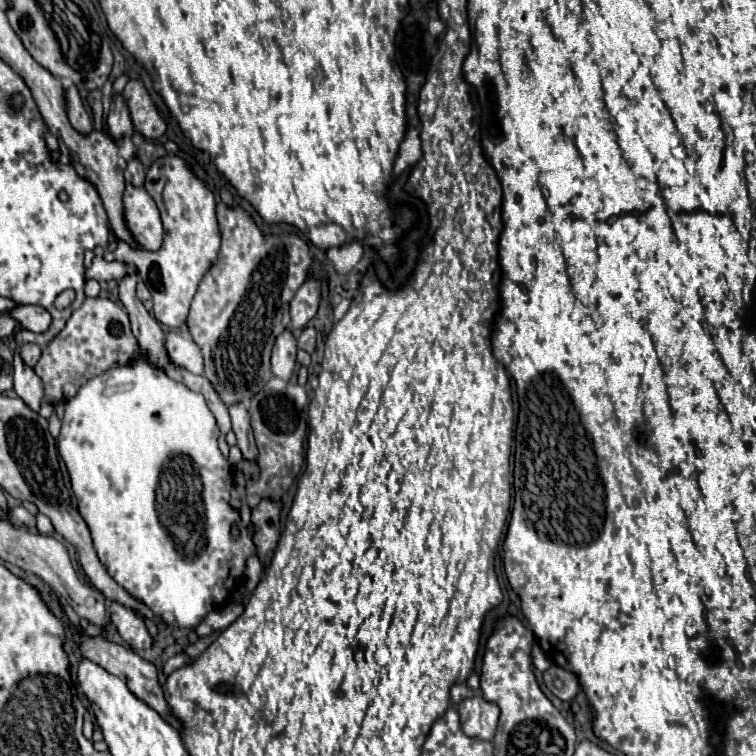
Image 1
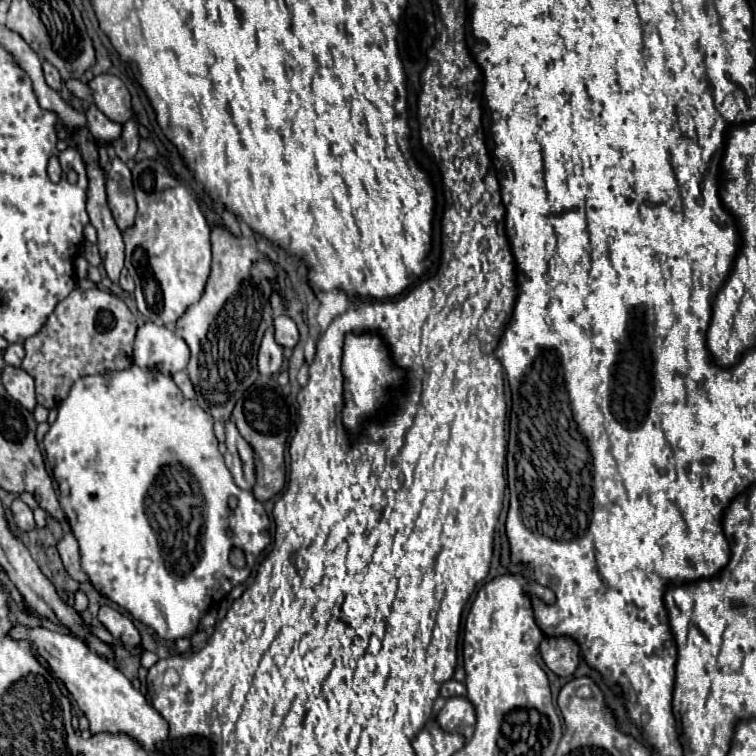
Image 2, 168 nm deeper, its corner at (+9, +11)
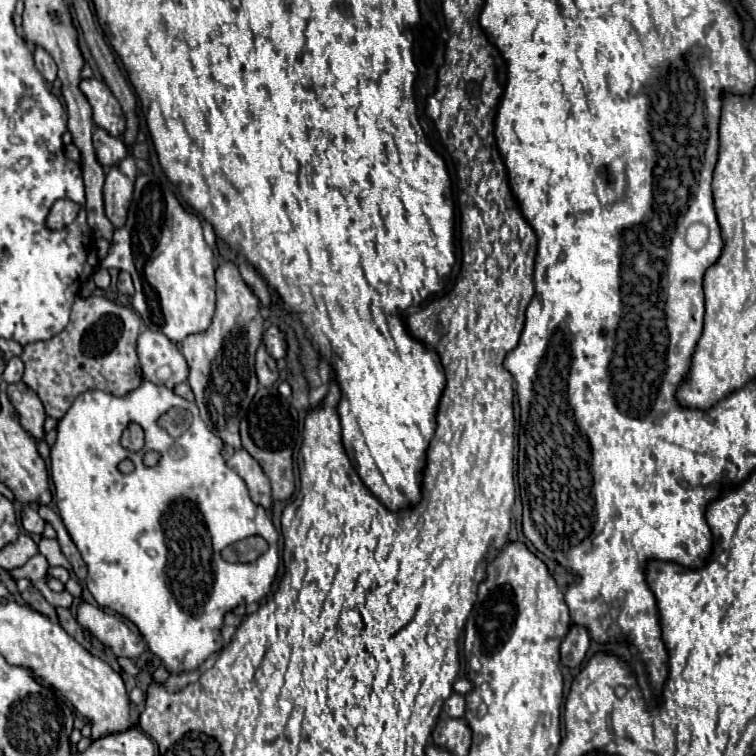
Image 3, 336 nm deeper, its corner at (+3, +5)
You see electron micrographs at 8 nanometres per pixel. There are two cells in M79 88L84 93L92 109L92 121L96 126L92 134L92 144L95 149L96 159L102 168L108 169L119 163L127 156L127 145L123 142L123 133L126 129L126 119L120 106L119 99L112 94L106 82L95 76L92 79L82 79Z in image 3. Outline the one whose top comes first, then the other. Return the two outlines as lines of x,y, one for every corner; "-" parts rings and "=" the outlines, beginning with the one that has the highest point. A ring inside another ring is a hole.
95,76
82,79
79,88
91,105
94,125
112,137
123,138
127,125
125,115
119,99
112,94
106,82
=
95,128
92,134
92,144
96,159
102,168
108,169
119,163
127,156
127,145
123,138
112,137
102,128

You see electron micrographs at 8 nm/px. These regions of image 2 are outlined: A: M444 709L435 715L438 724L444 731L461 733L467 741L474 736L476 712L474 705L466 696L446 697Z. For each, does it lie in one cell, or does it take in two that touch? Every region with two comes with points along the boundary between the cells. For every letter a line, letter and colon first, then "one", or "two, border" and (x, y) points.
A: one

